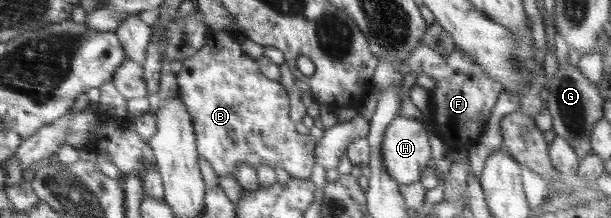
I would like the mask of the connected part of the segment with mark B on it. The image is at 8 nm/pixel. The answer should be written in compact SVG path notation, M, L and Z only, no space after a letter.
M211 30L205 46L183 62L180 72L175 74L181 101L192 117L199 156L210 162L218 176L234 177L235 166L241 162L249 164L256 171L267 162L273 168L281 166L290 176L309 178L315 164L314 139L290 120L289 93L280 82L270 80L260 72L257 62L242 51L235 33Z

